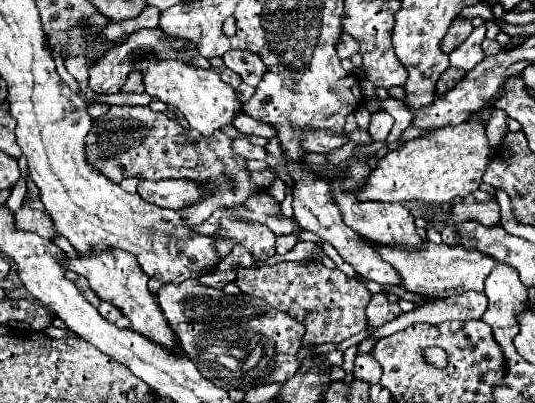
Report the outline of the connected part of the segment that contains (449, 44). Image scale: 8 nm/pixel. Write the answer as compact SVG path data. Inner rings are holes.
M455 19L455 21L453 21L453 25L449 27L447 35L443 37L441 45L439 45L439 47L441 47L441 51L449 55L453 49L457 49L457 47L459 47L467 37L469 37L471 29L473 29L471 21L467 21L467 19Z

